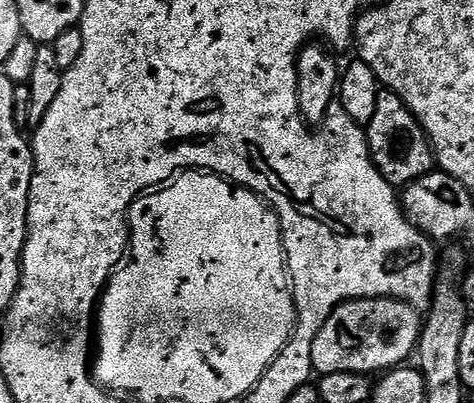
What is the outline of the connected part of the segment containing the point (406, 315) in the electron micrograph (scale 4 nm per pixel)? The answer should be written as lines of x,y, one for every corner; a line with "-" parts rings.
356,298
352,302
343,302
333,310
332,315
325,320
322,328
318,332
318,336
314,340
314,348
312,349
312,369
317,375
329,374
330,372
358,372
359,374
367,374
369,376
379,375
381,372
387,372
401,364
407,363
408,358
417,353
420,336
422,333
422,314
421,311
415,310
410,304
399,302
396,298

